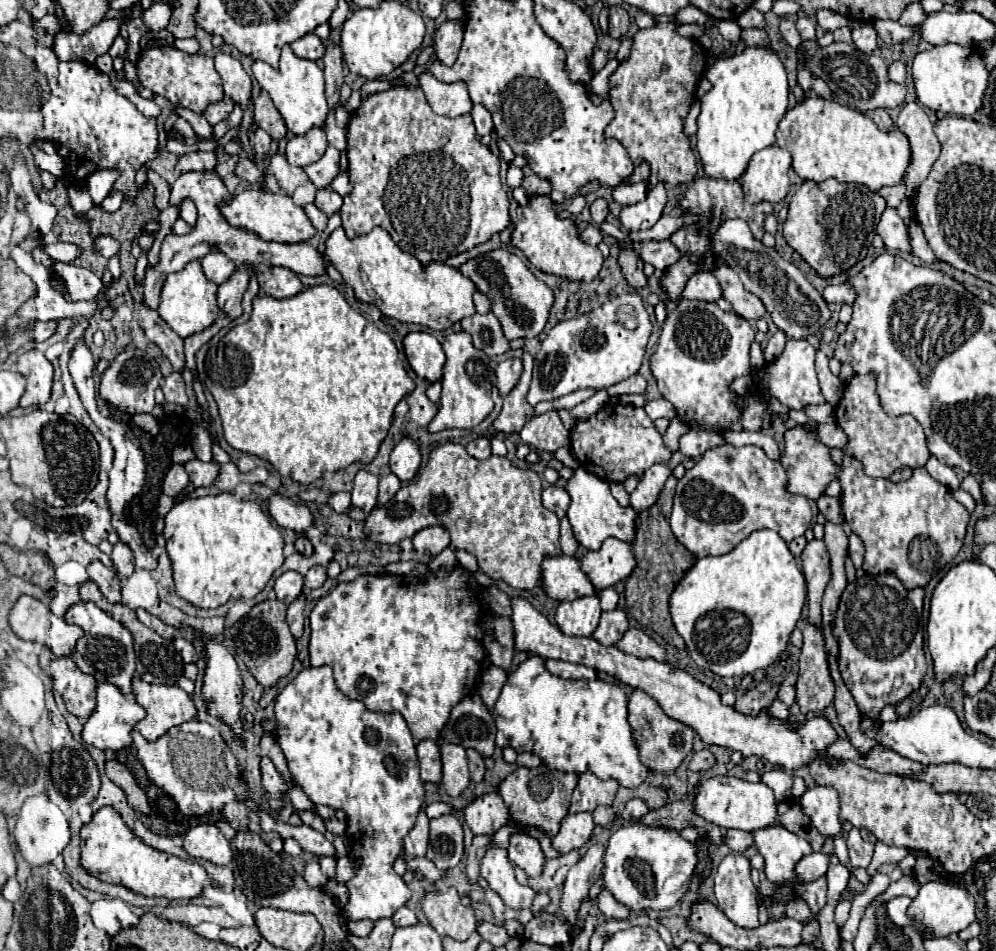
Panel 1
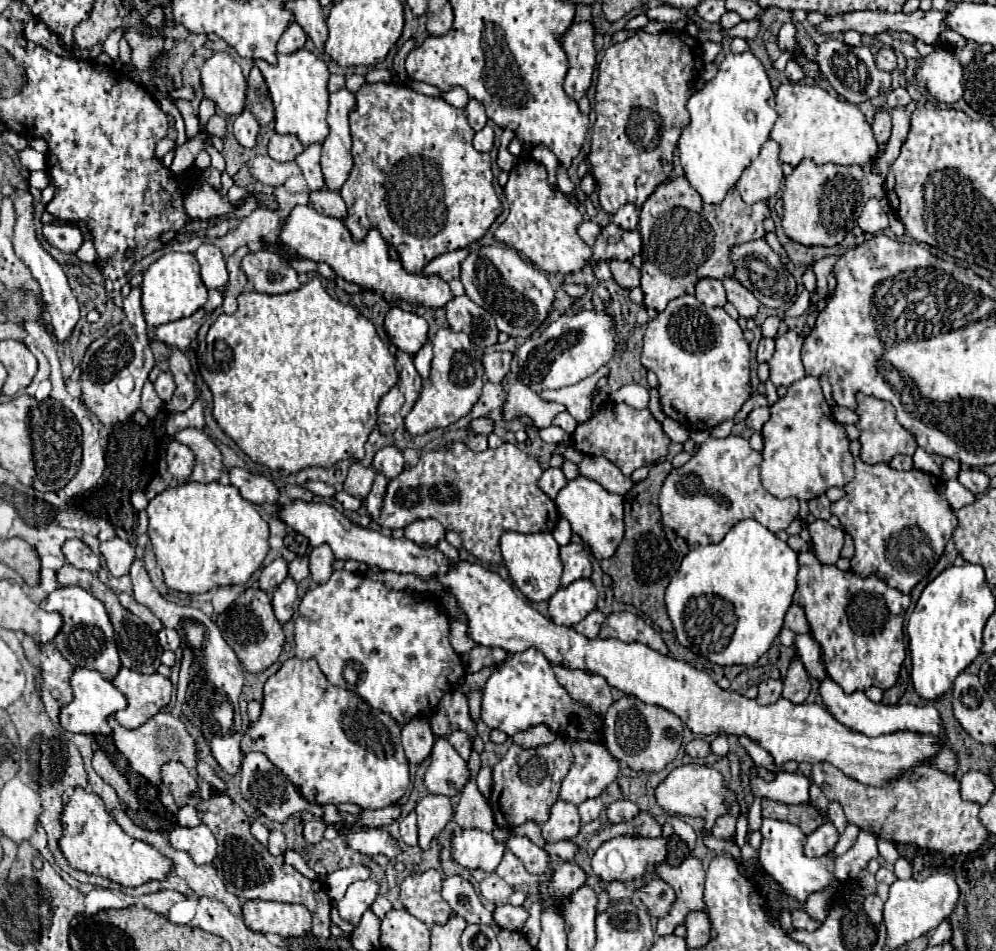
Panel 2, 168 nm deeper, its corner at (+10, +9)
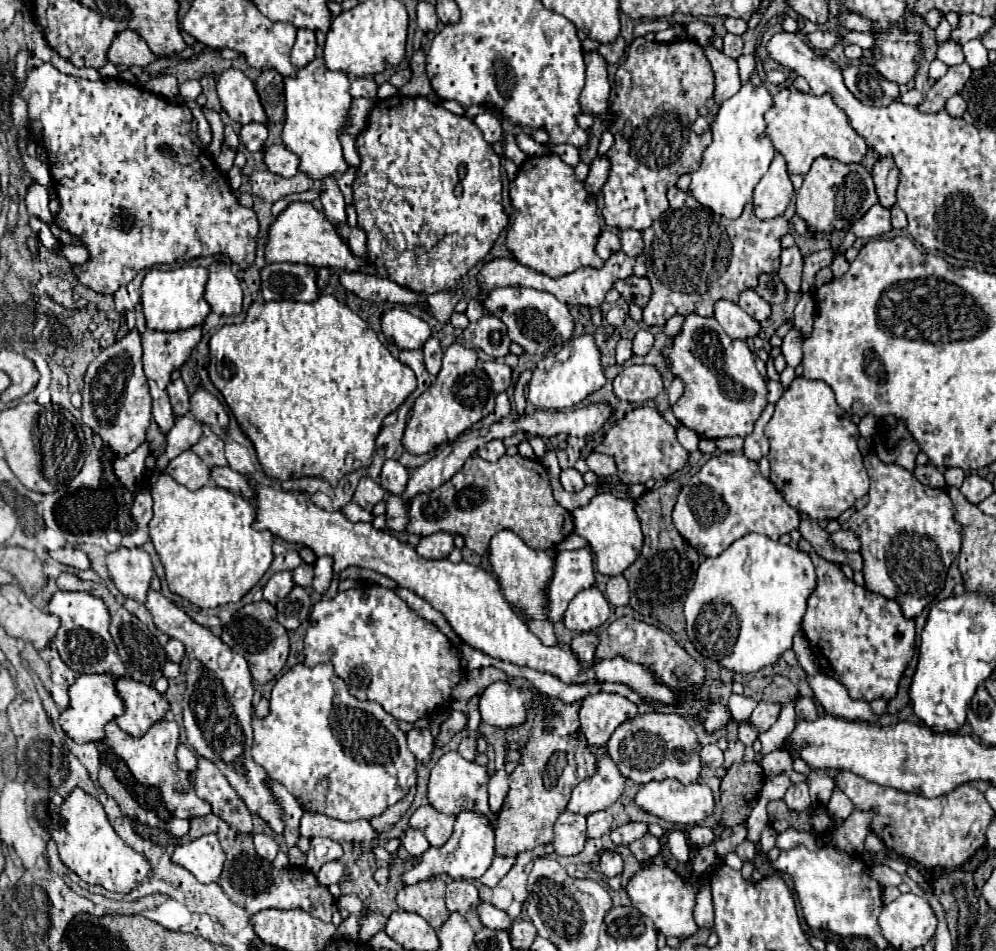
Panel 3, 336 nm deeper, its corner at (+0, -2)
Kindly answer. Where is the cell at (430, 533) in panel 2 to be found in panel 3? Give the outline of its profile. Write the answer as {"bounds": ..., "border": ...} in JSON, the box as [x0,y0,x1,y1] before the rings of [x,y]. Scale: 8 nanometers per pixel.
{"bounds":[416,532,454,558],"border":[[[436,532],[436,534],[430,534],[430,536],[422,536],[420,544],[416,546],[416,552],[422,558],[448,558],[452,548],[454,548],[452,534]]]}

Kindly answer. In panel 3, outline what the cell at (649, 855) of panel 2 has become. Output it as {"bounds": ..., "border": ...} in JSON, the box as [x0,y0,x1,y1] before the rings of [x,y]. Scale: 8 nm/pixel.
{"bounds":[600,850,624,878],"border":[[[604,850],[600,854],[600,870],[606,878],[612,878],[616,874],[622,874],[622,868],[624,868],[624,862],[620,858],[618,852],[614,850]]]}

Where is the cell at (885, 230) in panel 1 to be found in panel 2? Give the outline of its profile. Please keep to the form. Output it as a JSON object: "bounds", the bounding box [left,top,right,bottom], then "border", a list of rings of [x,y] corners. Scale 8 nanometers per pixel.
{"bounds":[858,199,888,233],"border":[[[870,199],[864,209],[862,209],[862,215],[858,219],[858,227],[864,231],[864,233],[882,233],[884,229],[888,229],[888,215],[884,213],[882,205],[878,199]]]}

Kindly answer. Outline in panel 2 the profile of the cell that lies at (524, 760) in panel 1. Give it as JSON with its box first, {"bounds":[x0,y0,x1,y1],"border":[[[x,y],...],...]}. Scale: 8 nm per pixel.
{"bounds":[512,725,556,749],"border":[[[538,725],[534,729],[528,729],[528,731],[522,731],[522,733],[516,733],[512,737],[512,741],[516,745],[520,745],[522,749],[534,749],[534,747],[540,747],[540,745],[548,745],[556,739],[556,733],[550,731],[548,727],[544,725]]]}

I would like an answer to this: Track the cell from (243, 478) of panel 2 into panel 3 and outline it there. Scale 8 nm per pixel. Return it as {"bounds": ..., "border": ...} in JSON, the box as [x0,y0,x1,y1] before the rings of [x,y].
{"bounds":[210,466,254,500],"border":[[[216,466],[216,468],[210,470],[210,478],[212,478],[214,484],[220,486],[220,488],[226,488],[226,490],[232,490],[232,492],[238,492],[238,490],[240,490],[240,494],[242,494],[244,498],[248,498],[248,500],[254,498],[254,492],[252,492],[248,480],[246,480],[242,474],[230,470],[230,468],[220,468],[220,466]]]}

